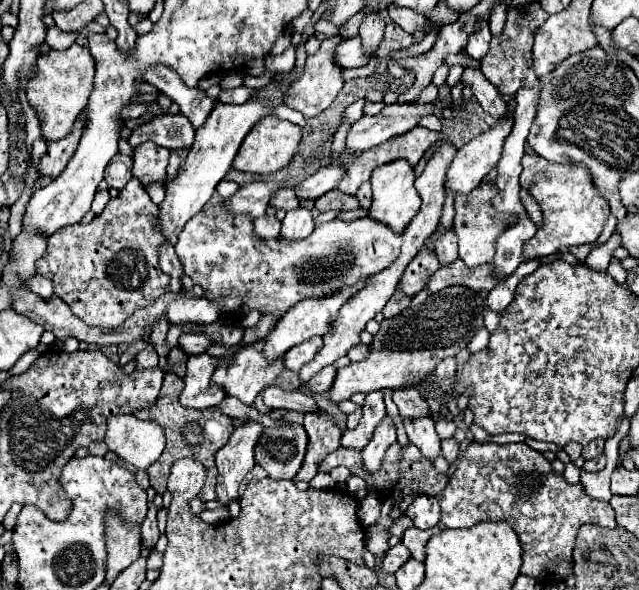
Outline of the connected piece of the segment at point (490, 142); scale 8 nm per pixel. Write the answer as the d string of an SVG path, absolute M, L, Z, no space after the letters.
M508 117L508 121L498 121L494 127L490 127L488 133L474 137L470 143L458 149L448 167L444 189L454 191L456 195L466 195L476 189L482 179L498 165L504 137L508 137L510 129L512 119Z

